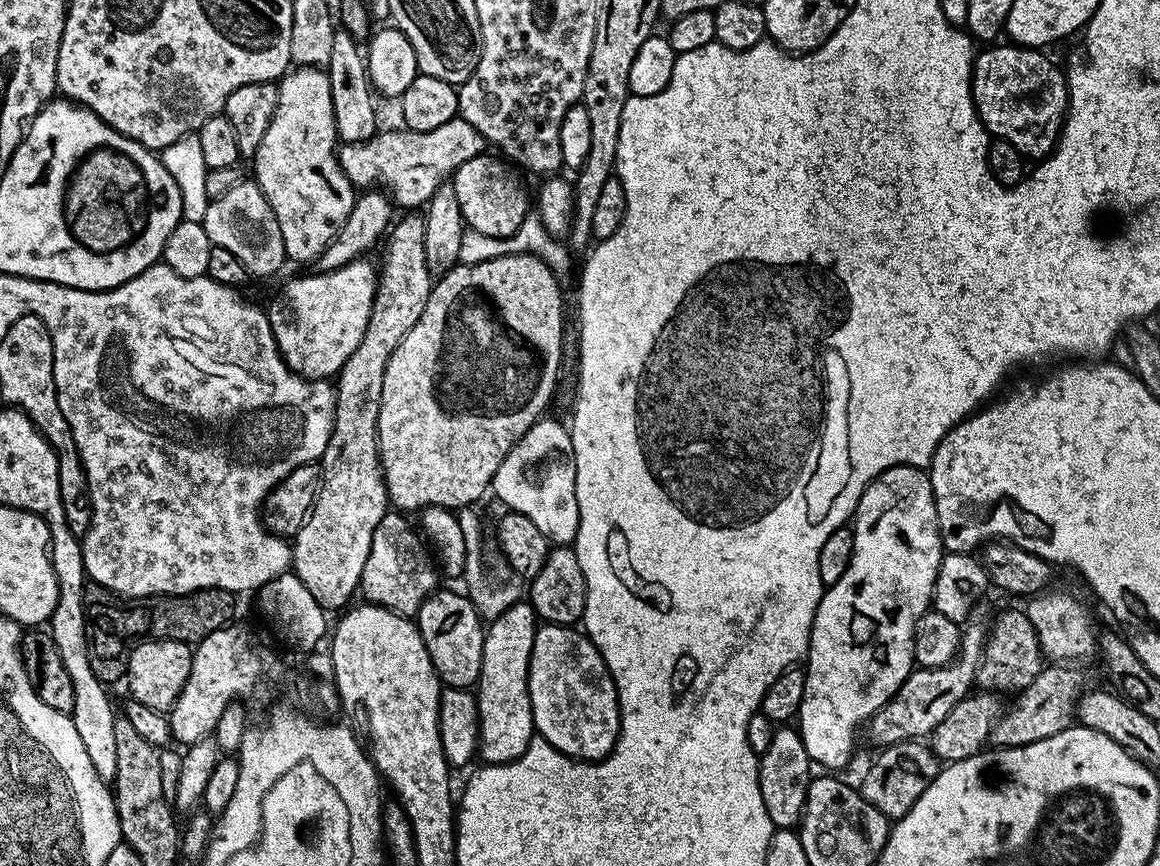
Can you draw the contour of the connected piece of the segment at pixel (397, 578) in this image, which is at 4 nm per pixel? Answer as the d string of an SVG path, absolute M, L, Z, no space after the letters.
M389 510L382 522L374 530L374 542L370 546L370 558L362 566L362 578L359 591L364 592L363 599L370 604L377 604L400 616L413 617L419 611L421 603L437 589L438 570L423 540L415 530L407 515L396 510Z

